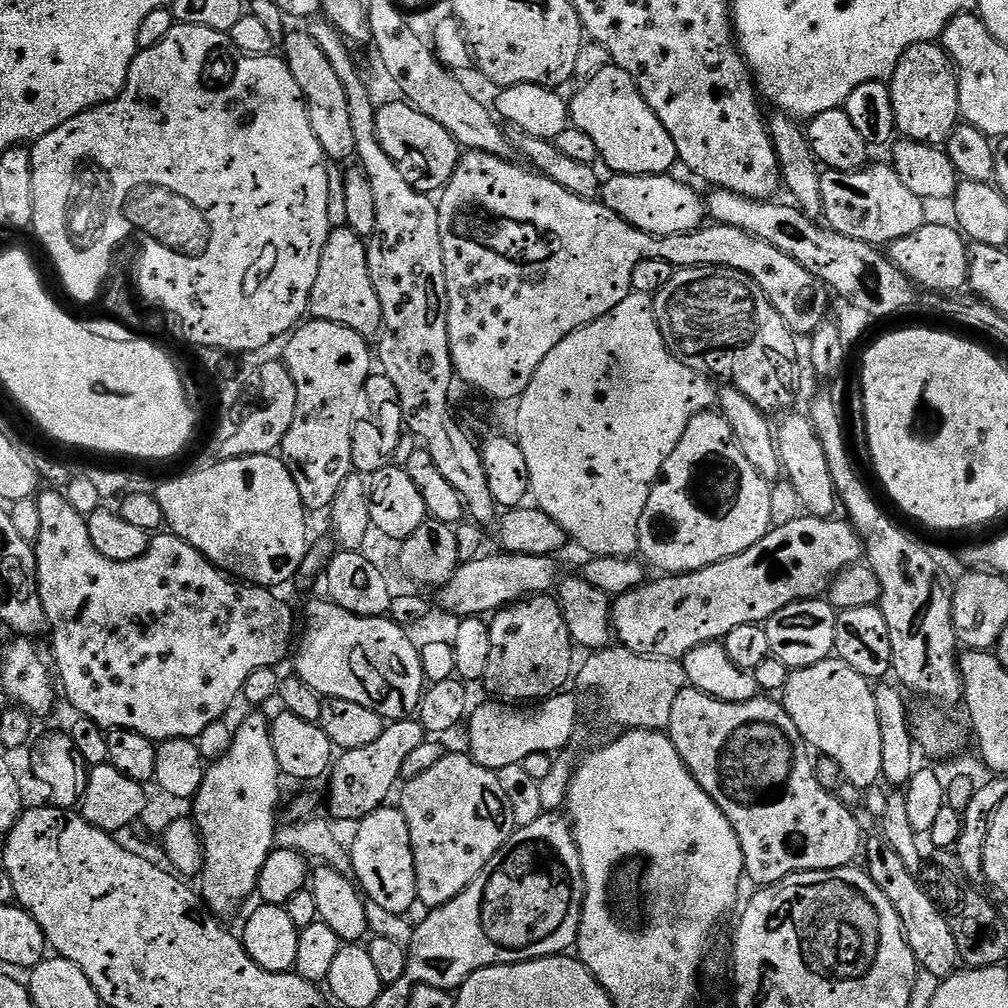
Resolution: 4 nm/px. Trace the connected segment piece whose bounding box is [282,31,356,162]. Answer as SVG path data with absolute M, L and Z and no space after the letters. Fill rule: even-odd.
M289 31L282 42L283 57L287 62L288 69L294 75L294 80L302 90L304 100L307 102L310 124L313 127L314 136L318 138L319 144L327 159L334 162L345 162L355 155L354 130L350 125L350 110L346 101L346 92L342 82L335 75L326 54L319 49L311 33L298 34Z

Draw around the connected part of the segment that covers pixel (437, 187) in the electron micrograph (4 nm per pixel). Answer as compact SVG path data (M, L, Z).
M407 102L399 103L379 105L376 113L378 142L382 142L382 150L390 154L402 178L406 178L406 182L410 182L414 190L425 194L439 193L450 182L460 161L462 149L445 128L434 122L434 118L426 118L426 114Z

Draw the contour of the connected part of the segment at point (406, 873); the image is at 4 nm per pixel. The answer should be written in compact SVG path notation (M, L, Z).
M385 806L374 810L366 819L359 821L355 825L356 837L350 841L350 851L353 858L355 883L361 893L369 901L377 903L391 913L403 916L410 913L412 907L417 907L418 897L416 895L416 859L412 849L412 839L410 838L410 826L406 818L401 814L399 807Z

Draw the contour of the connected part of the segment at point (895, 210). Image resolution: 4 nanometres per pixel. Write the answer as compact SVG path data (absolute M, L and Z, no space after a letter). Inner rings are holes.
M869 163L856 172L833 172L831 170L821 171L820 181L822 182L822 220L827 227L838 234L846 234L846 238L858 238L858 242L887 246L893 244L898 238L906 238L906 234L914 234L926 223L924 208L926 202L913 194L904 183L902 178L892 168L891 163L884 164Z

